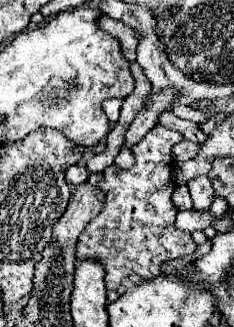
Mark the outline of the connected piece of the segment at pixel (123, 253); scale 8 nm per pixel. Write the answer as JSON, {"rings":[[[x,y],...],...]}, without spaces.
{"rings":[[[154,126],[132,148],[136,164],[130,170],[122,170],[112,164],[98,182],[100,192],[104,192],[104,210],[80,234],[76,260],[98,260],[104,266],[108,290],[118,290],[122,278],[130,274],[138,274],[142,278],[158,276],[164,262],[194,254],[196,250],[190,234],[174,226],[178,210],[172,204],[174,160],[170,150],[182,140],[184,136],[180,132]]]}

